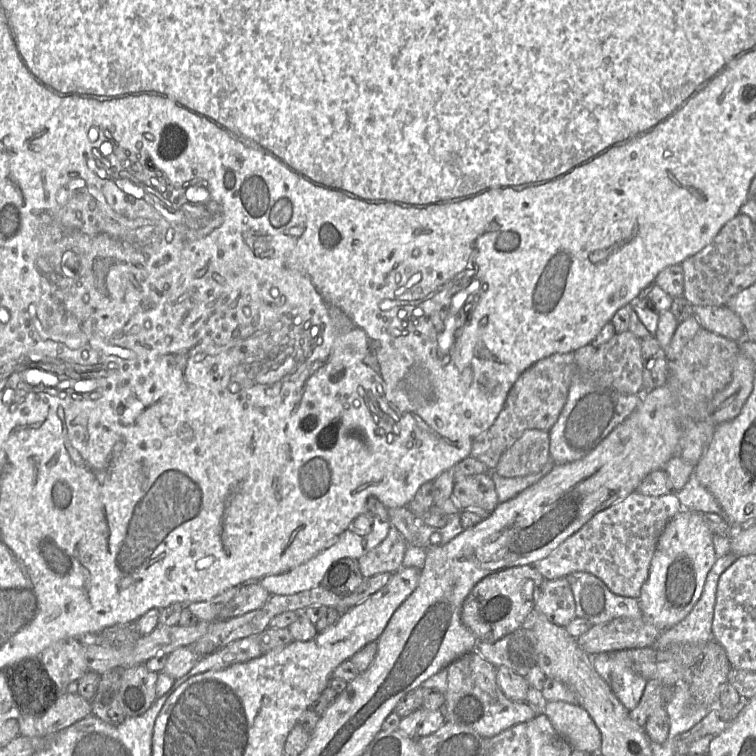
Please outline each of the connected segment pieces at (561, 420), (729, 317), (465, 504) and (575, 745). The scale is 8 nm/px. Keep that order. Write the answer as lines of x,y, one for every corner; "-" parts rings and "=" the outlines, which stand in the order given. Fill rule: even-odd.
593,344
585,345
573,352
575,368
567,401
556,423
548,431
550,459
556,465
570,463
588,455
619,424
630,416
642,402
640,393
633,395
621,394
611,388
603,387
581,378
595,352
596,347
=
697,306
694,314
701,326
710,332
734,341
745,337
745,329
740,317
727,306
=
490,472
465,476
455,480
451,497
463,509
483,509
489,515
499,504
495,484
=
547,701
545,714
556,732
573,749
597,754
601,747
601,734
591,716
580,704

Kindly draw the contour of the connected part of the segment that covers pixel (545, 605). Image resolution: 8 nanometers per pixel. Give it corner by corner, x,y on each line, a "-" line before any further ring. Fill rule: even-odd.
565,577
547,581
535,605
552,623
566,627
576,617
576,603

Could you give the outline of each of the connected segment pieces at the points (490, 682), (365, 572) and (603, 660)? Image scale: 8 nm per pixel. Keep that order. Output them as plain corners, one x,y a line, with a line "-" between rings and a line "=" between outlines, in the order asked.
471,651
452,662
447,668
444,718
475,731
483,738
492,738
500,732
532,719
536,714
527,702
509,700
496,682
496,667
478,652
=
392,525
382,543
357,560
363,577
369,578
380,573
395,573
400,570
407,546
404,536
=
623,650
598,653
592,656
593,664
597,673
609,685
615,696
627,710
631,711
638,706
648,681
632,670
629,658
620,660
616,657
616,653
620,651

